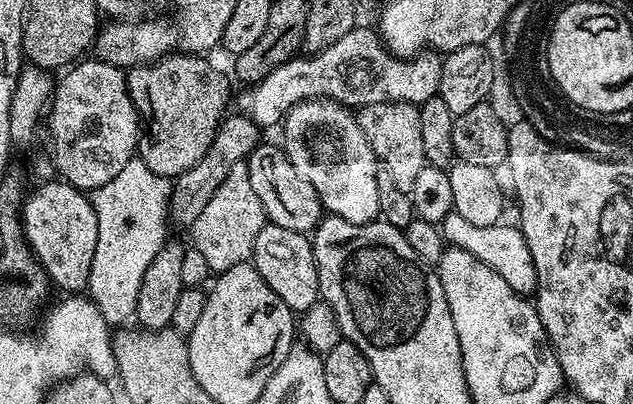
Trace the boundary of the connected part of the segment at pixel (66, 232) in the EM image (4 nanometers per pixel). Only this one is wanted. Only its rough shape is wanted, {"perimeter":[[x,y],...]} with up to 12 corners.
{"perimeter":[[64,179],[23,201],[25,240],[56,288],[89,284],[93,202]]}

